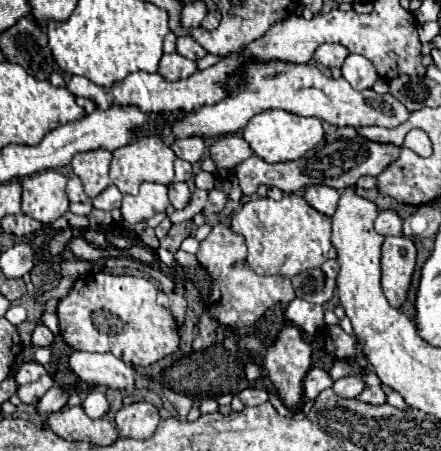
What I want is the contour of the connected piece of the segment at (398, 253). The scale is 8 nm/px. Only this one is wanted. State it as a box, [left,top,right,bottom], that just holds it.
[381,236,415,308]

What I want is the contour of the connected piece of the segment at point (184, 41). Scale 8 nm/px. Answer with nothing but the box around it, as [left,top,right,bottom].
[177,36,207,60]

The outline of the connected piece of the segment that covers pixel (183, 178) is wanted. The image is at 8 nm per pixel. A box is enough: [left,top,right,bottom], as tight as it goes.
[175,160,193,182]

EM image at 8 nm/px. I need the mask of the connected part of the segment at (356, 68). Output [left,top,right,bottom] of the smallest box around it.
[343,54,379,90]

